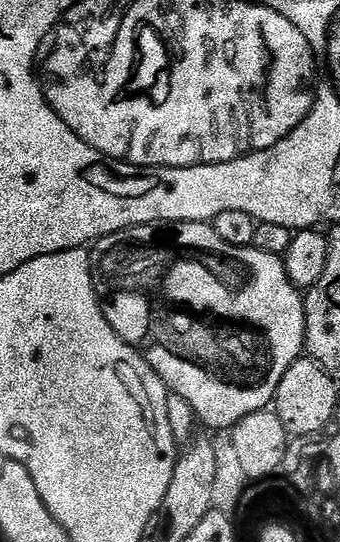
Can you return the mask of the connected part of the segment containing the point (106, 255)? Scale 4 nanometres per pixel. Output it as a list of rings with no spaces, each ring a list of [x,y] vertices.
[[[168,221],[121,229],[93,242],[90,266],[98,300],[102,302],[102,310],[112,331],[116,331],[116,335],[120,335],[120,339],[124,339],[124,343],[128,343],[142,357],[150,371],[165,383],[169,392],[186,399],[197,420],[210,429],[230,431],[240,419],[263,412],[273,402],[280,387],[280,379],[284,379],[288,367],[292,367],[292,363],[303,356],[306,348],[306,303],[303,290],[295,287],[292,279],[288,279],[285,260],[253,247],[232,247],[232,243],[224,243],[224,239],[216,235],[213,224],[204,221]]]

